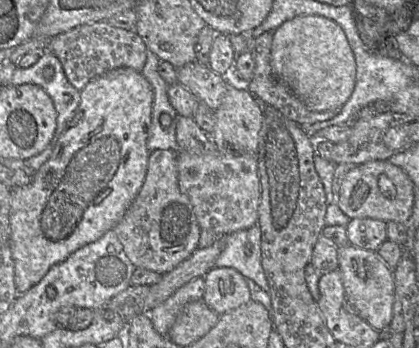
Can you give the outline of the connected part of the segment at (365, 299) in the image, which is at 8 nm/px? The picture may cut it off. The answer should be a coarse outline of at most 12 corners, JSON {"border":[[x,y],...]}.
{"border":[[338,248],[345,296],[382,332],[393,317],[394,277],[377,251]]}

